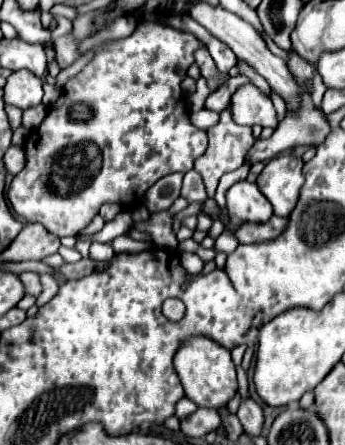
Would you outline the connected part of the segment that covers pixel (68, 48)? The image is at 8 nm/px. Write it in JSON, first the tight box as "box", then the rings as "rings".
{"box":[54,35,78,69],"rings":[[[64,35],[64,37],[58,37],[54,41],[54,49],[56,49],[56,61],[58,61],[58,67],[60,69],[66,69],[68,65],[72,65],[76,59],[78,59],[78,51],[76,51],[78,43],[72,39],[72,35]]]}

